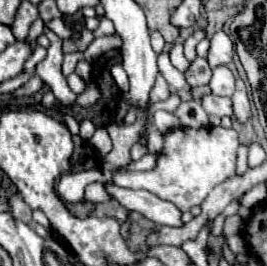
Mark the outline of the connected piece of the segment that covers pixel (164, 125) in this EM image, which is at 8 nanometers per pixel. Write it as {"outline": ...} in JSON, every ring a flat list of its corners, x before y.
{"outline":[[155,111,155,113,153,113,153,123,155,123,155,127,157,127,163,135,169,133,171,129,179,129,179,127,181,127,179,119,177,119,173,113,169,113,169,111]]}

